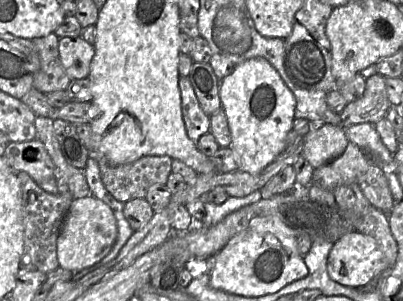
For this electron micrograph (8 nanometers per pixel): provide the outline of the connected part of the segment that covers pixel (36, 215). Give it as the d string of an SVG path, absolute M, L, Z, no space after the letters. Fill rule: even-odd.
M18 172L24 224L24 249L20 266L30 271L48 274L60 267L57 259L57 239L67 211L74 200L67 194L50 194L44 191L27 173Z

